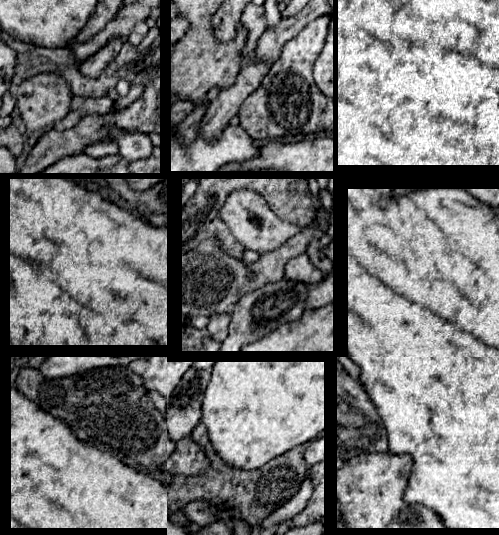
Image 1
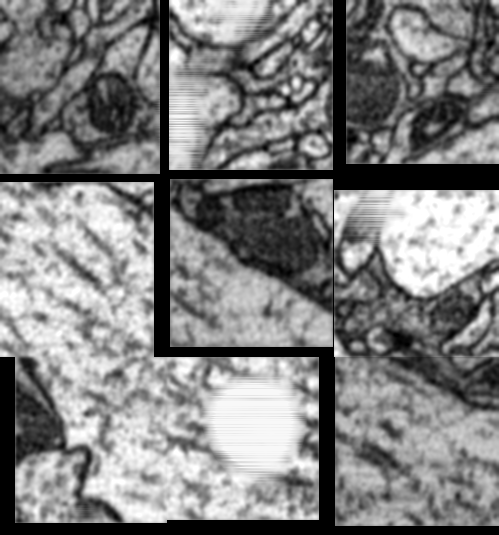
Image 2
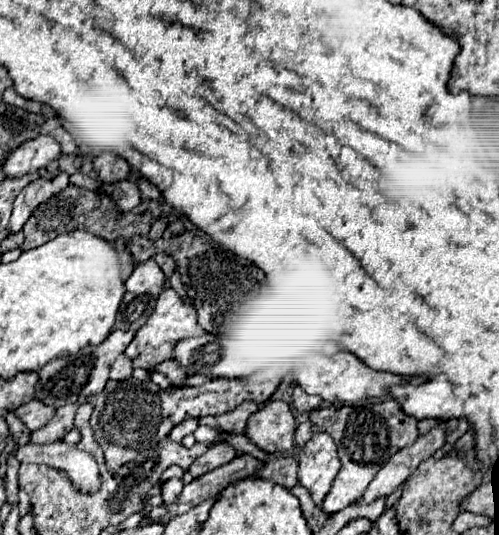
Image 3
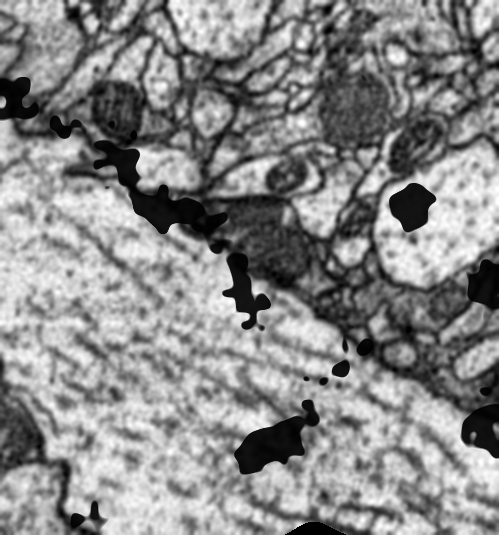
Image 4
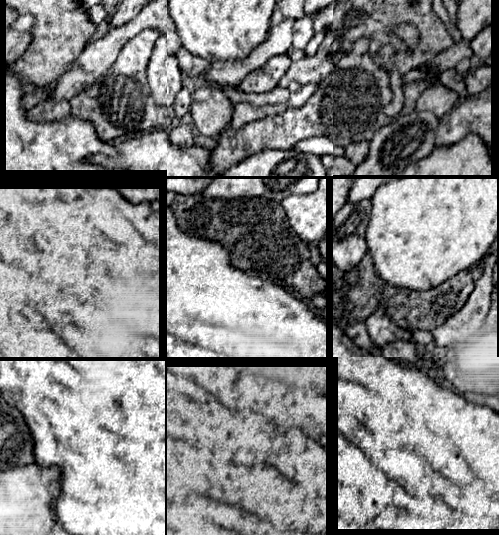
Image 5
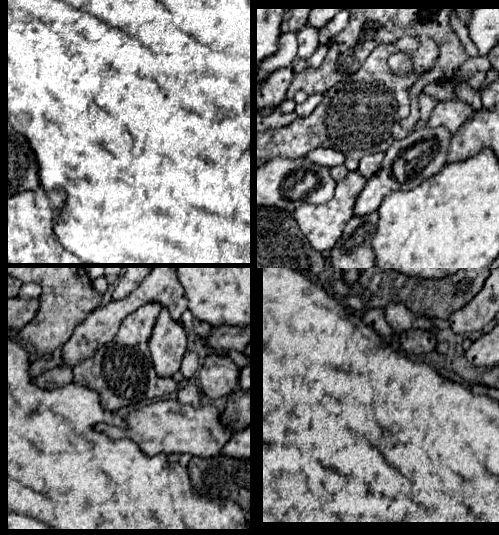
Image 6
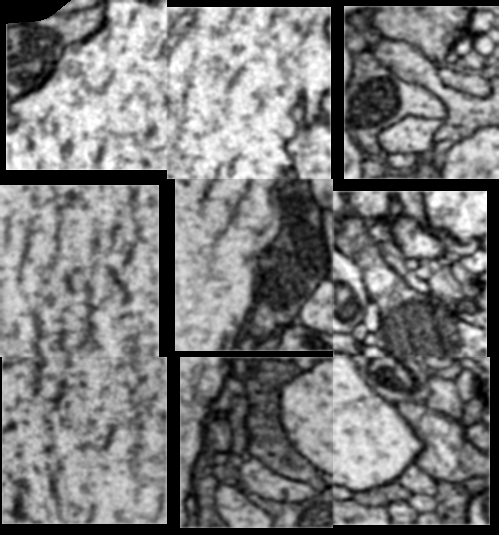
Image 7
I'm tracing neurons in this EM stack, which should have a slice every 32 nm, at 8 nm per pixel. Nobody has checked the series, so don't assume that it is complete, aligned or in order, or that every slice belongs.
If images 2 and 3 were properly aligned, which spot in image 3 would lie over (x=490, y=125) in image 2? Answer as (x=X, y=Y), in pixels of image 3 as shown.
(x=11, y=373)

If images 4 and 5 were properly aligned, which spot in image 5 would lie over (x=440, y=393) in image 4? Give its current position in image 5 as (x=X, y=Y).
(x=445, y=387)

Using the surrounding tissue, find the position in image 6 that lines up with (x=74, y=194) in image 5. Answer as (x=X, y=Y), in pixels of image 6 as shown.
(x=90, y=445)

